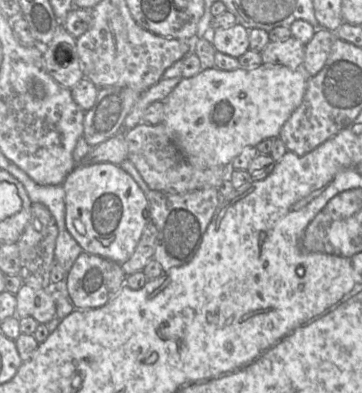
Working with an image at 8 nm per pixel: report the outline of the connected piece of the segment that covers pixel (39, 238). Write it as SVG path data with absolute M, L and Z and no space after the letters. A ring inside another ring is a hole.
M32 203L31 216L17 242L20 256L20 271L18 276L23 284L43 289L51 289L50 271L55 261L55 245L58 236L58 227L54 216L41 203Z

